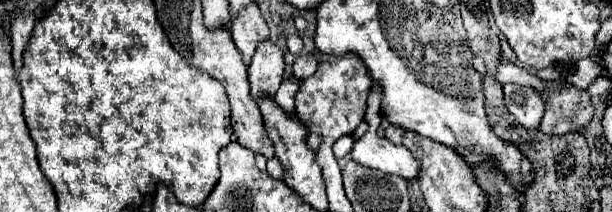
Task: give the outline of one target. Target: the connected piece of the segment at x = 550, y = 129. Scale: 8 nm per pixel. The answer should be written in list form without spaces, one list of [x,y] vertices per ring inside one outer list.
[[[566,86],[548,100],[546,114],[540,124],[540,132],[548,136],[566,134],[568,130],[576,130],[588,124],[592,118],[592,112],[594,108],[590,104],[588,92],[576,86]]]

